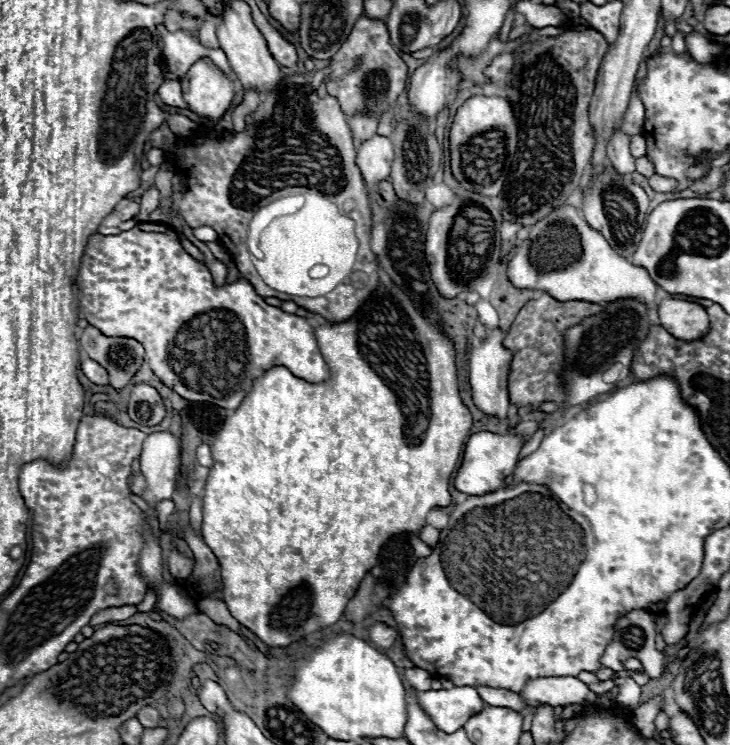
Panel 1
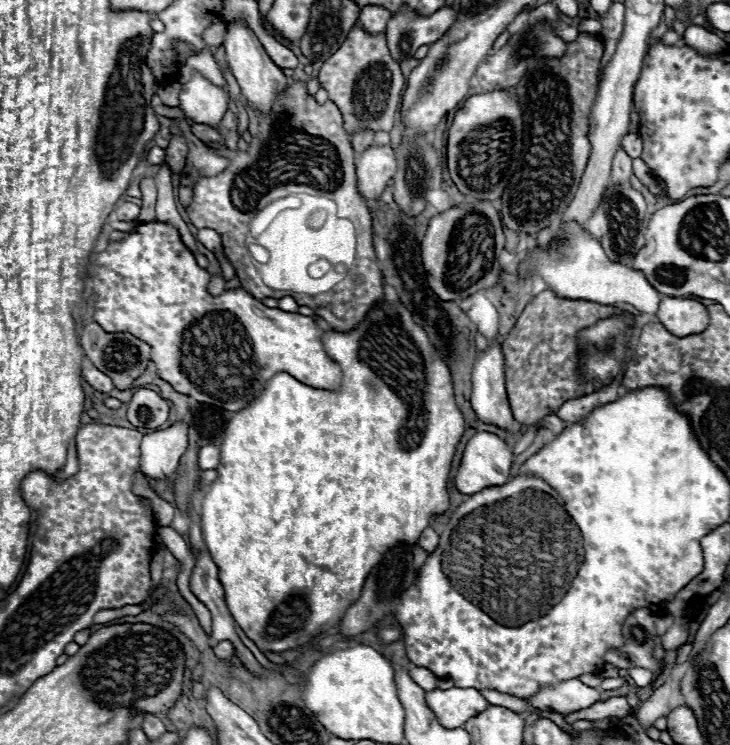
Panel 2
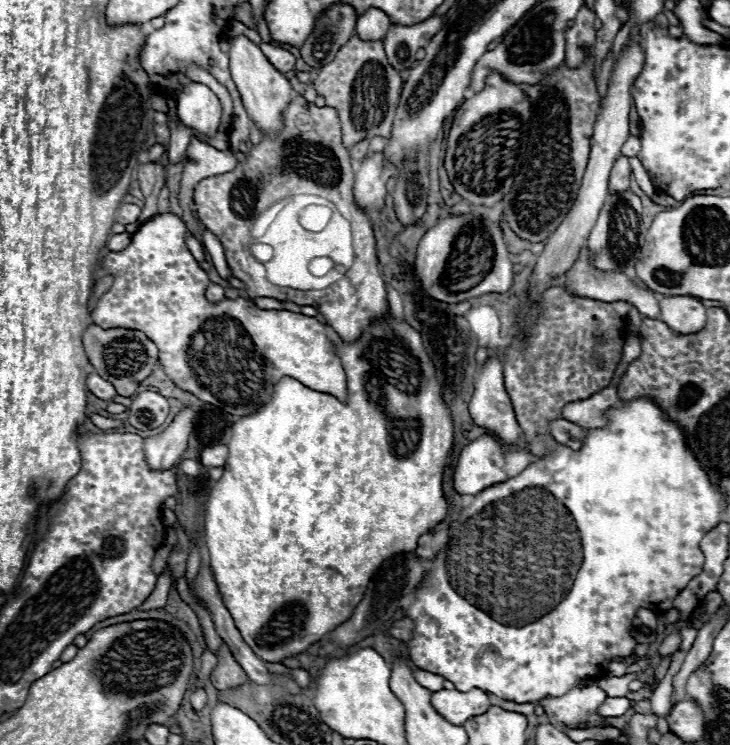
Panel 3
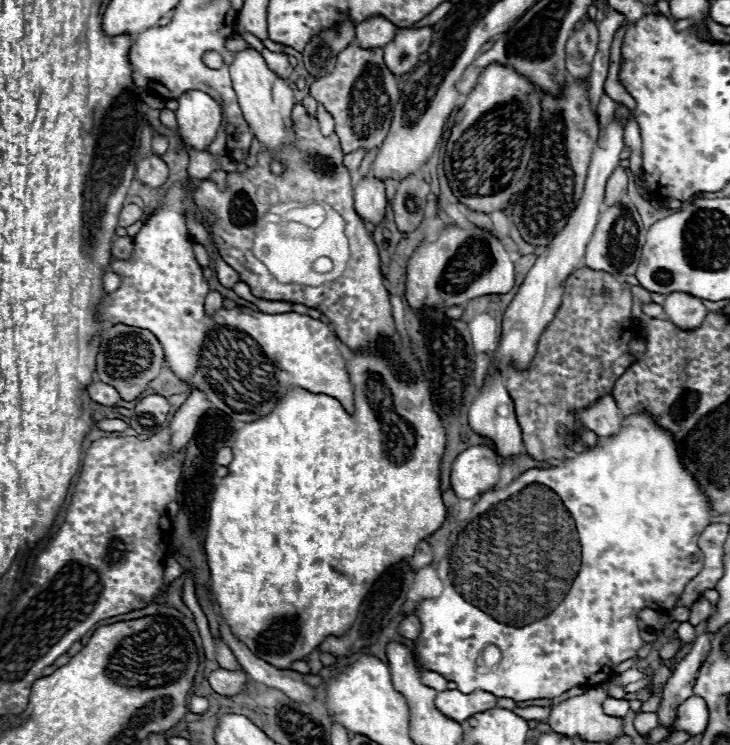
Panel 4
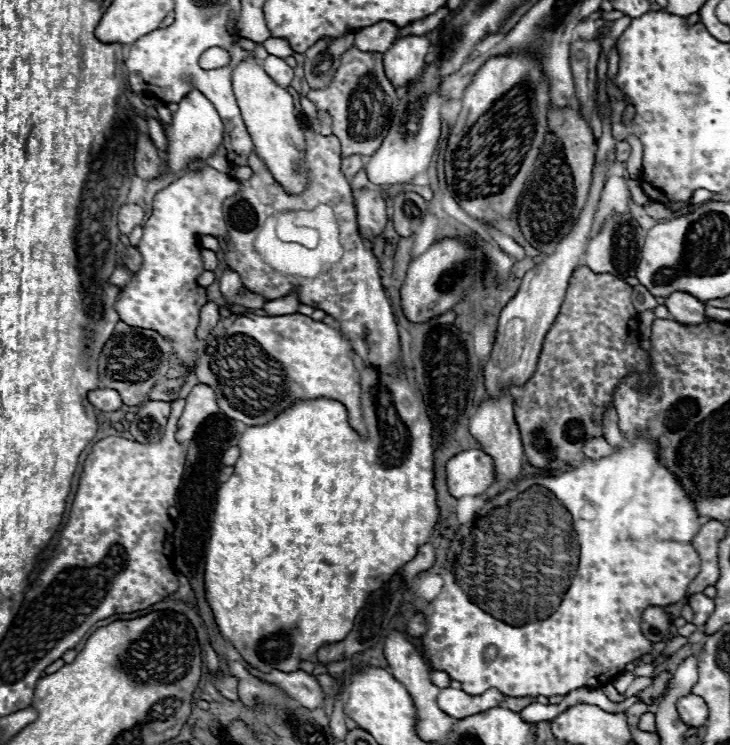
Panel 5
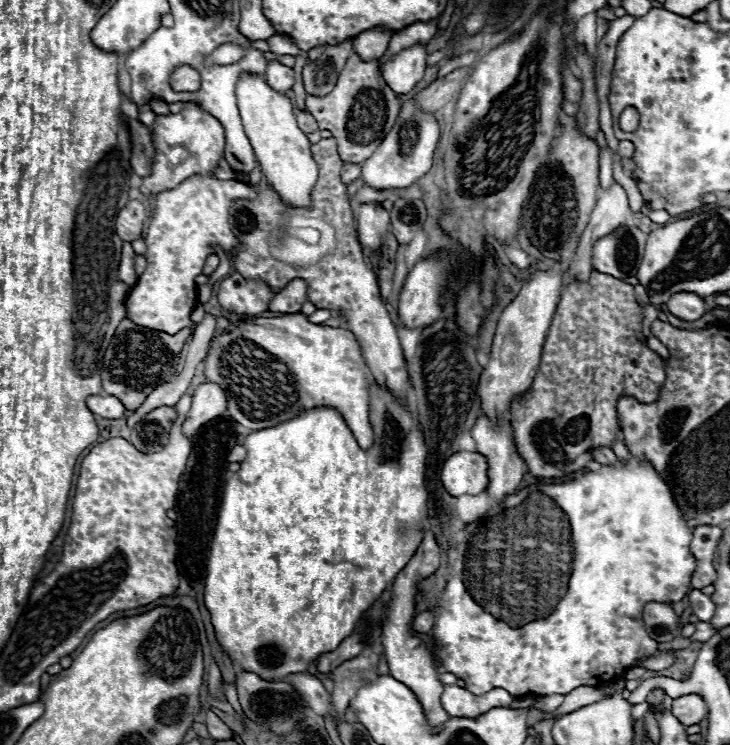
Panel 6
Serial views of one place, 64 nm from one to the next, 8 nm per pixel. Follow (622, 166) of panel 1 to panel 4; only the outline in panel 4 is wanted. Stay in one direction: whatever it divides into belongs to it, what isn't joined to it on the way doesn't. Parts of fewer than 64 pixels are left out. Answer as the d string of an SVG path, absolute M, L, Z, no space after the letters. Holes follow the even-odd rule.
M620 166L614 170L614 174L608 178L608 184L606 184L606 196L604 196L604 204L610 208L610 206L616 206L616 204L622 204L622 198L626 194L626 186L628 186L628 176L626 176L626 170Z

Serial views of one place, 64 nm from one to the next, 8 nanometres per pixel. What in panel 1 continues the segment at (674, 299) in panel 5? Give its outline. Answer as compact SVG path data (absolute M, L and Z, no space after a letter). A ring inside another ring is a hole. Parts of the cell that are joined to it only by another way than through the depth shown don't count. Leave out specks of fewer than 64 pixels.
M664 298L658 304L658 316L660 324L678 340L698 340L710 330L706 308L696 302Z

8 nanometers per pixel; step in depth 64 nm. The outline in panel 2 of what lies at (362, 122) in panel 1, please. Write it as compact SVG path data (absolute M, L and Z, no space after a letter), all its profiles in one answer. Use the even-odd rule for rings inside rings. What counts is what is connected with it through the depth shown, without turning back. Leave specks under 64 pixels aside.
M364 130L360 134L354 134L352 136L352 148L354 148L354 152L356 154L364 152L364 148L370 148L372 146L372 140L374 140L374 132L370 132L370 130Z

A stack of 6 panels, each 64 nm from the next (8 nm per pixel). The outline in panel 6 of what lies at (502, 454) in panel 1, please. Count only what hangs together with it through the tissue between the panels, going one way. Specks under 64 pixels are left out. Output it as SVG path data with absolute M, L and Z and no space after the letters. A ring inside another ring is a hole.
M456 452L442 468L442 484L450 496L480 494L488 486L486 458L478 452Z

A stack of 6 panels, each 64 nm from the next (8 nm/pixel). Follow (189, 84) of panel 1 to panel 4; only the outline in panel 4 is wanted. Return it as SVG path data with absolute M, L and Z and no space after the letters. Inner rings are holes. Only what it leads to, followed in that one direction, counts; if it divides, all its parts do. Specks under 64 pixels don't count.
M188 90L178 98L178 136L186 150L208 150L220 128L220 106L200 90Z

